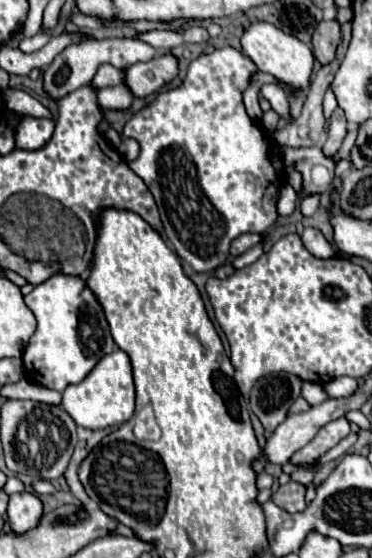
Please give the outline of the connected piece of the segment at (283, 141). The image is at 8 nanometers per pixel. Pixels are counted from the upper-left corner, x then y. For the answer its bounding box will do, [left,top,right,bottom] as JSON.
[275,22,351,148]

